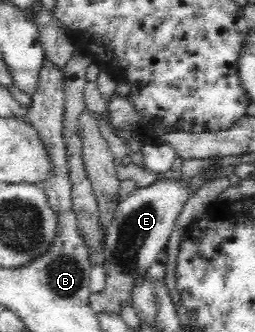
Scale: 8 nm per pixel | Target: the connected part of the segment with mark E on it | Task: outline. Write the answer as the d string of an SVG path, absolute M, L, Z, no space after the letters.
M176 176L155 181L146 187L137 187L119 203L112 224L106 229L103 271L105 283L99 293L92 293L89 303L96 313L119 314L123 306L133 307L133 293L142 286L151 264L158 261L158 253L169 241L175 219L188 202L189 179Z

